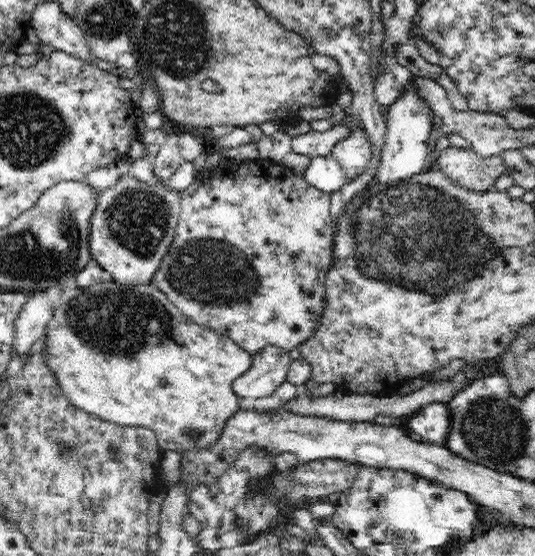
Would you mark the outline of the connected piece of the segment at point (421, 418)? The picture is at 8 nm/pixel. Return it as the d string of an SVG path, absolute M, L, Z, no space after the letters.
M432 403L416 413L408 421L408 427L420 434L423 442L448 448L455 429L454 412L448 404Z

